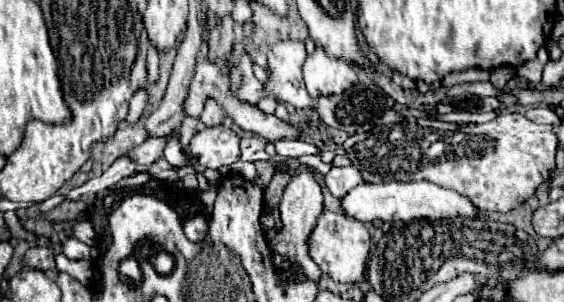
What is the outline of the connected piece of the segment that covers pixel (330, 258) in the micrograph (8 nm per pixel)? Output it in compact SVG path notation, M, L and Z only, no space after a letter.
M324 210L318 216L316 226L308 236L308 254L336 282L360 282L364 278L364 264L368 260L370 250L370 234L362 222L342 214Z

